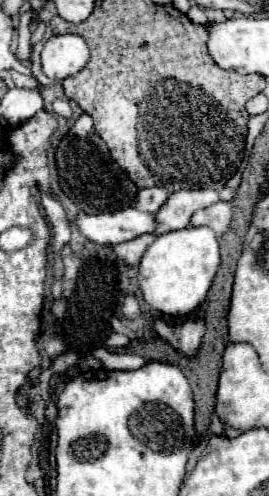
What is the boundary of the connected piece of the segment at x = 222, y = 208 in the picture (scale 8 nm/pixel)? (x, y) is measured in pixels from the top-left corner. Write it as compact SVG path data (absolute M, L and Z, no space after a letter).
M219 201L211 207L199 209L191 217L193 227L211 227L217 237L221 237L229 229L229 223L231 223L231 203L227 201Z

